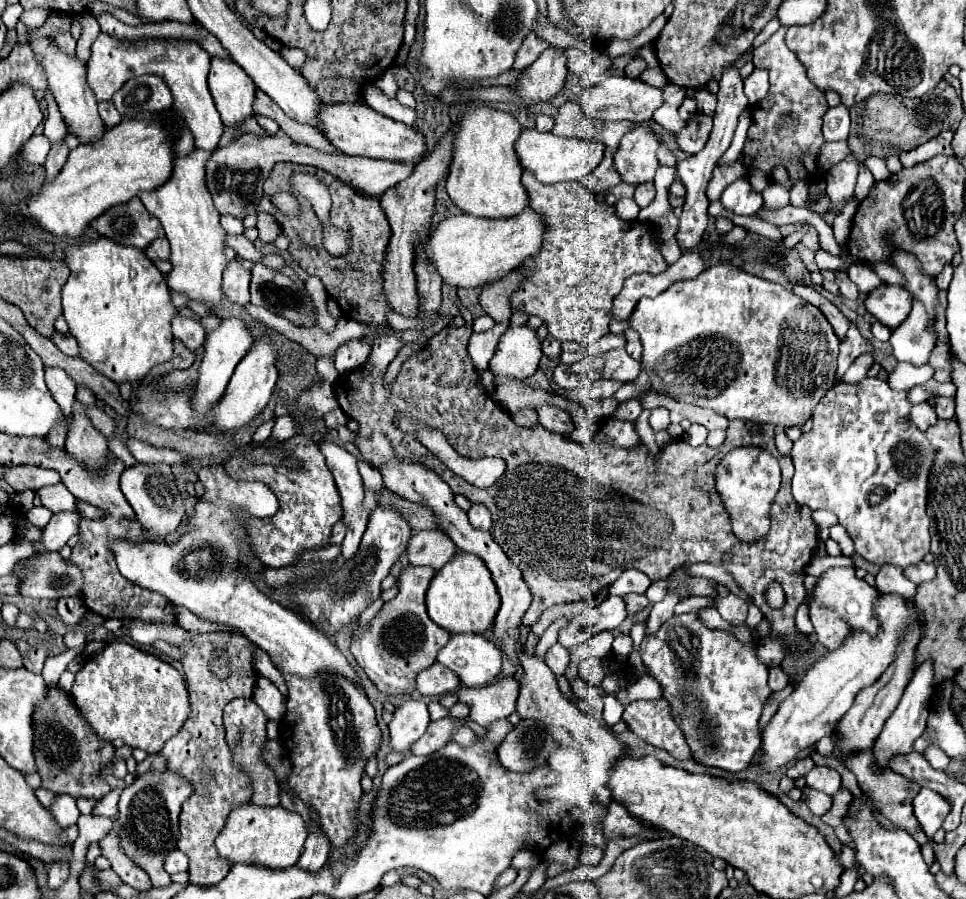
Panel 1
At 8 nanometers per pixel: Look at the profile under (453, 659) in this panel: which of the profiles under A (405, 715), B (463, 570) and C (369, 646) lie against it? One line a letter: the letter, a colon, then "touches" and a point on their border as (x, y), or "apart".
A: apart
B: touches (466, 632)
C: touches (442, 646)

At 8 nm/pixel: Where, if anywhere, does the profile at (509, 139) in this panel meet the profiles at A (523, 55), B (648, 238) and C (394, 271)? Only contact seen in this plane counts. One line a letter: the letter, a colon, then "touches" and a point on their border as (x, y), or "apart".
A: apart
B: touches (524, 188)
C: touches (451, 149)

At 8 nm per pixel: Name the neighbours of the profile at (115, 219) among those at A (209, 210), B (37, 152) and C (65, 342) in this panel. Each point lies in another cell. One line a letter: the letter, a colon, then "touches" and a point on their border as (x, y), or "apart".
A: touches (152, 214)
B: apart
C: apart

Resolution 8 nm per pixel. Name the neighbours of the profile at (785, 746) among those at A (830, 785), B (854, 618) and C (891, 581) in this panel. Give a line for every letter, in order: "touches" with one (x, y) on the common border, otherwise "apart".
A: apart
B: touches (863, 629)
C: touches (893, 593)

